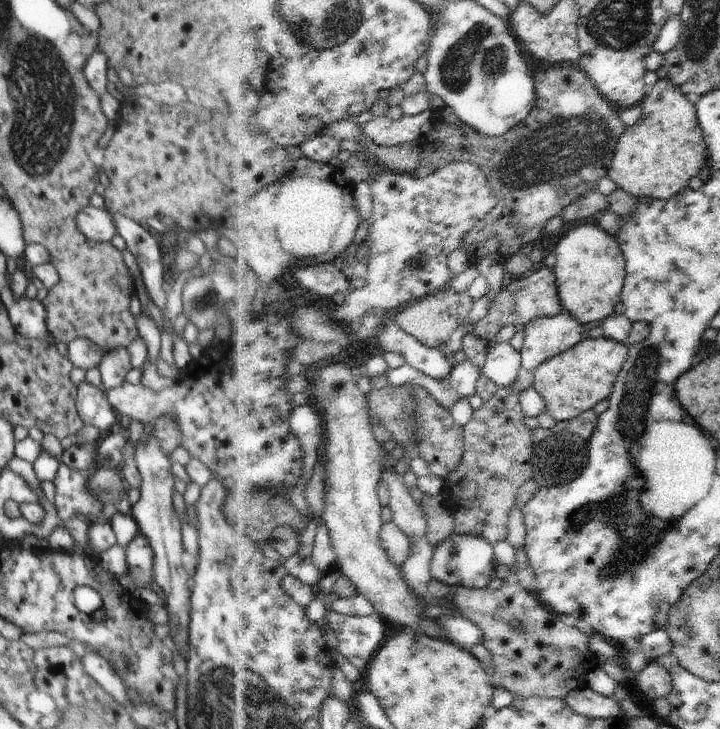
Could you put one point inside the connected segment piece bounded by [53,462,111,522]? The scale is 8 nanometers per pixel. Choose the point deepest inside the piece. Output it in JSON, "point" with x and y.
{"point":[71,499]}

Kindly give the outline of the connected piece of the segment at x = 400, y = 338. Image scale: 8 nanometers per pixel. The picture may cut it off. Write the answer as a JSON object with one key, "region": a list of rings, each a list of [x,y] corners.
{"region":[[[393,317],[375,329],[379,344],[385,352],[400,353],[406,362],[436,380],[448,380],[452,376],[455,366],[450,364],[445,351],[422,344],[416,336],[398,326]]]}

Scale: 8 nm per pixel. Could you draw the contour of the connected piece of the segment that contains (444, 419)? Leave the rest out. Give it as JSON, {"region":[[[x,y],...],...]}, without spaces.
{"region":[[[418,385],[415,390],[415,398],[417,399],[417,427],[421,442],[421,456],[429,463],[432,472],[436,476],[440,476],[444,481],[450,478],[452,472],[458,472],[464,462],[467,451],[465,439],[465,426],[462,426],[454,420],[452,412],[442,406],[438,402],[437,397],[428,390],[424,385]]]}

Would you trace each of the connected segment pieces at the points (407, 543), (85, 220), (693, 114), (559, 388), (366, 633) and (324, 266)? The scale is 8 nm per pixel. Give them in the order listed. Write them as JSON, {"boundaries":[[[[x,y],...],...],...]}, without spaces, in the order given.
{"boundaries":[[[[393,520],[382,526],[380,540],[390,560],[400,567],[403,567],[413,555],[413,540],[409,533]]],[[[90,204],[77,214],[76,226],[86,238],[96,242],[111,241],[117,233],[111,213]]],[[[661,78],[643,103],[644,116],[620,139],[609,177],[634,196],[670,200],[704,168],[704,133],[697,120],[697,108],[672,80]]],[[[606,336],[586,338],[568,352],[541,364],[537,370],[535,387],[546,398],[548,411],[558,422],[570,421],[591,411],[603,400],[611,400],[618,377],[629,359],[631,347]]],[[[378,612],[370,618],[340,613],[332,619],[332,629],[339,641],[338,650],[364,672],[369,668],[374,654],[383,647],[386,624],[382,619]]],[[[332,261],[319,262],[314,266],[299,266],[294,269],[295,278],[307,289],[320,295],[330,296],[344,292],[350,294],[354,289],[349,286],[348,276]]]]}

